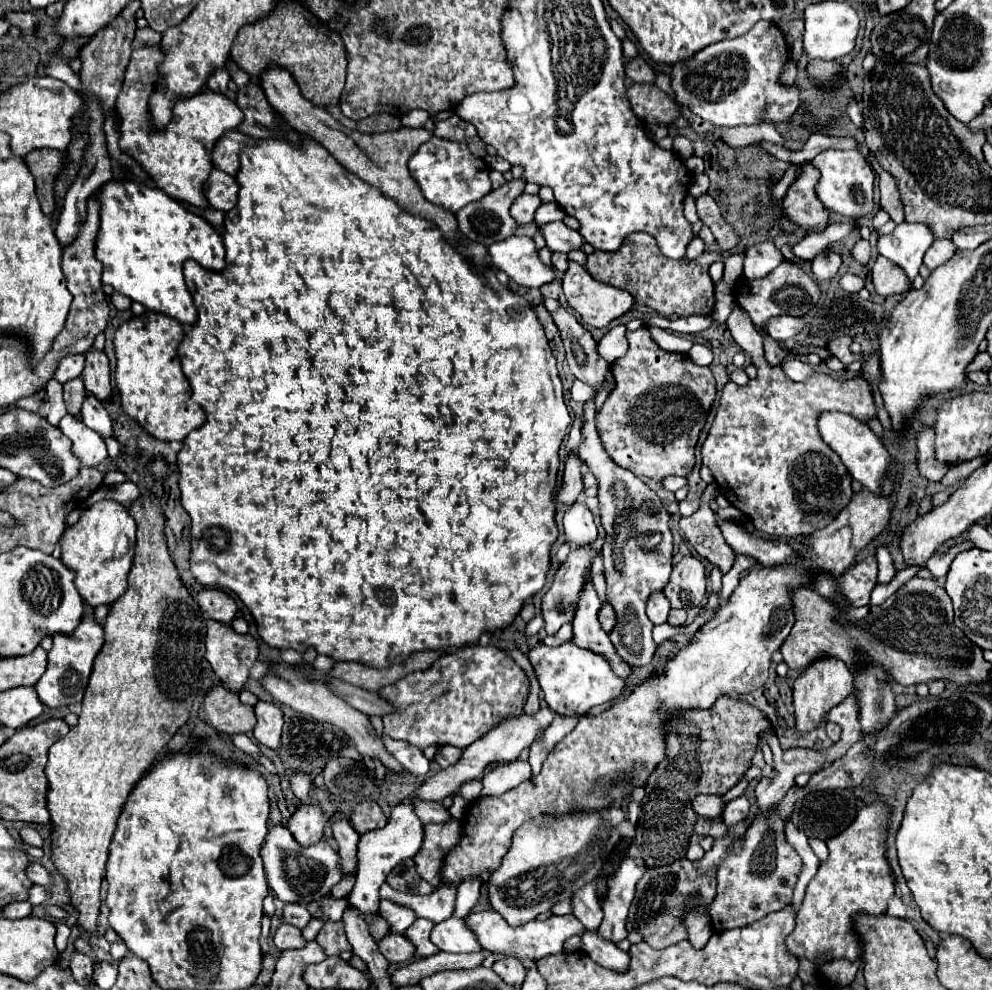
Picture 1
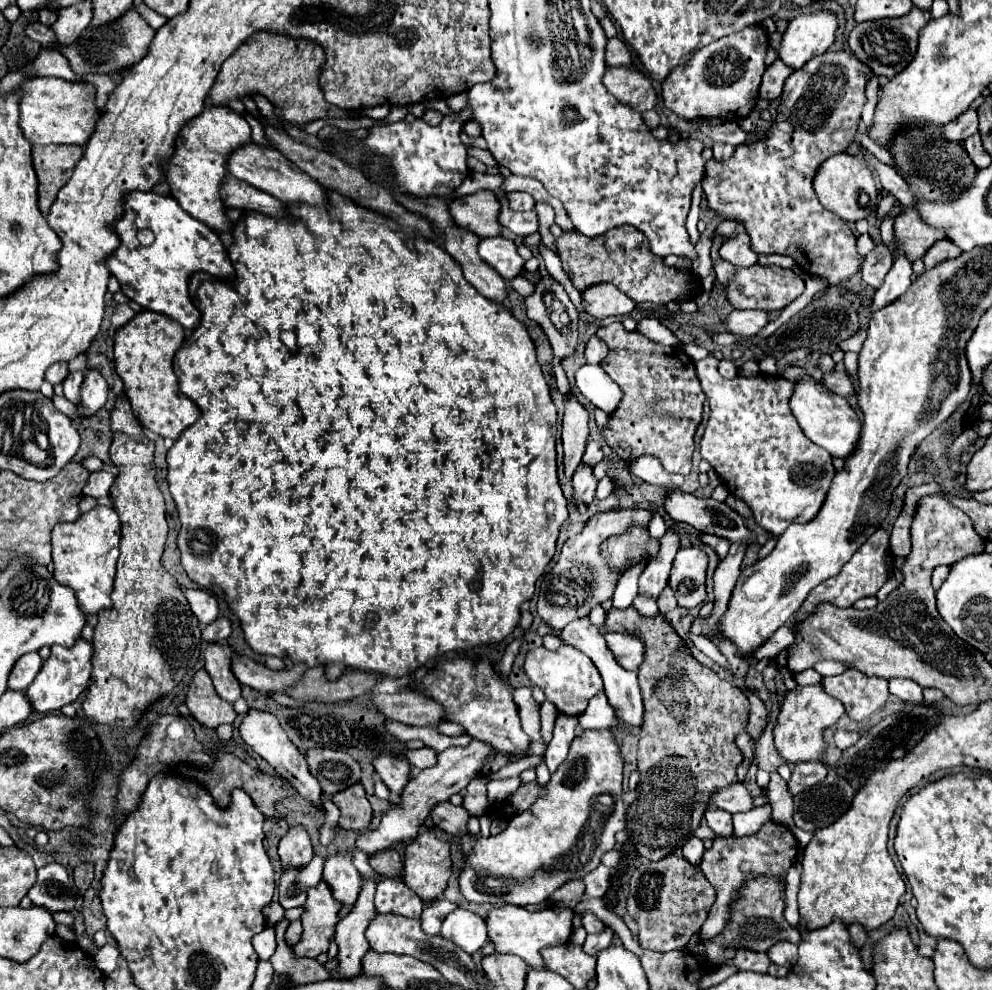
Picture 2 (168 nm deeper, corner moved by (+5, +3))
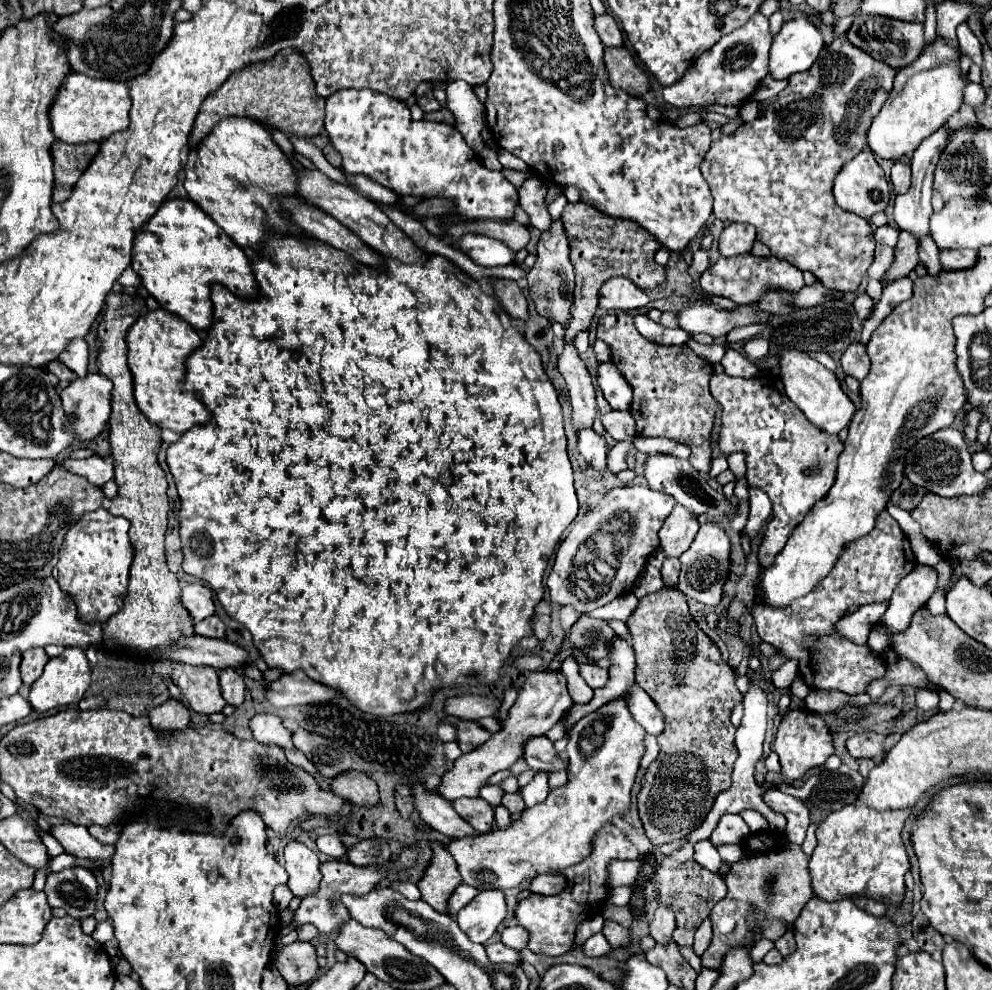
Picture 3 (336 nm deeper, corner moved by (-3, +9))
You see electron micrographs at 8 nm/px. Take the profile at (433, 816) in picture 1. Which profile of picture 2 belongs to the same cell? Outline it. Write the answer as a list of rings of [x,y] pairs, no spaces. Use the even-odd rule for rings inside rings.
[[[439,802],[429,816],[429,824],[447,834],[469,834],[467,820],[469,814],[461,806],[453,806],[451,802]]]

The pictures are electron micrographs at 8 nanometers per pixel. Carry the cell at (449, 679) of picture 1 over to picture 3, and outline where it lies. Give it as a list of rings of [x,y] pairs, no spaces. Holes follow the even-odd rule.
[[[535,736],[529,742],[525,742],[523,758],[535,772],[555,772],[555,770],[567,770],[567,758],[563,758],[553,742],[547,736]]]

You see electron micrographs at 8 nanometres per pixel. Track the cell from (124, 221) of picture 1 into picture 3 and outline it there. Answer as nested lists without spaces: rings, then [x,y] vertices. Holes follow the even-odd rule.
[[[175,198],[159,206],[155,220],[135,238],[131,266],[161,308],[183,318],[195,330],[211,328],[213,306],[209,292],[213,284],[221,284],[241,298],[255,298],[259,294],[245,252],[191,200]]]

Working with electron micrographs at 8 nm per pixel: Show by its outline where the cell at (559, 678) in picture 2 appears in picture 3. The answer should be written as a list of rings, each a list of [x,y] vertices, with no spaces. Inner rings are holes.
[[[581,664],[581,676],[585,678],[585,682],[595,690],[595,688],[603,688],[605,684],[607,684],[607,678],[609,678],[609,674],[607,674],[607,668],[601,668],[601,666],[597,666],[597,664]]]

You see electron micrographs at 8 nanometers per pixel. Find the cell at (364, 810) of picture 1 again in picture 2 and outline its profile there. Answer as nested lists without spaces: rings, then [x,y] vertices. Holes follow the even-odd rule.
[[[355,784],[355,786],[339,792],[331,800],[341,810],[341,818],[339,818],[341,828],[359,830],[359,832],[369,828],[373,812],[371,812],[371,806],[367,802],[367,796],[365,796],[365,790],[361,784]]]

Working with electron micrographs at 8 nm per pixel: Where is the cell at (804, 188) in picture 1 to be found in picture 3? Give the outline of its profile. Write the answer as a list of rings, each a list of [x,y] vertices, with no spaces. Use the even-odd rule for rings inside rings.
[[[837,38],[833,40],[831,44],[827,44],[819,58],[813,62],[811,70],[805,70],[803,74],[793,74],[789,78],[789,86],[777,94],[777,98],[759,114],[757,120],[753,122],[745,122],[741,124],[733,134],[729,136],[721,136],[719,140],[711,142],[711,148],[707,150],[705,158],[703,158],[703,166],[701,166],[701,172],[703,172],[703,178],[707,180],[707,184],[711,186],[711,194],[715,198],[715,204],[713,204],[713,214],[715,218],[723,220],[723,222],[745,222],[745,224],[753,224],[757,228],[757,240],[761,240],[765,246],[769,246],[771,254],[775,258],[781,258],[781,260],[787,260],[789,264],[797,266],[799,270],[807,270],[811,272],[825,288],[833,290],[833,292],[855,292],[861,284],[861,280],[865,278],[867,274],[867,268],[871,266],[873,262],[873,250],[875,250],[875,240],[873,240],[873,230],[871,230],[871,224],[865,220],[865,218],[857,218],[855,214],[851,212],[845,212],[841,210],[835,200],[833,200],[833,180],[835,180],[835,174],[851,160],[855,158],[863,148],[865,148],[865,134],[867,134],[867,128],[869,124],[873,122],[873,118],[877,116],[877,112],[881,110],[883,102],[887,100],[887,94],[891,92],[893,88],[893,78],[895,78],[897,70],[893,66],[887,66],[875,58],[871,58],[867,52],[859,50],[857,46],[851,46],[851,42],[847,42],[845,38]]]

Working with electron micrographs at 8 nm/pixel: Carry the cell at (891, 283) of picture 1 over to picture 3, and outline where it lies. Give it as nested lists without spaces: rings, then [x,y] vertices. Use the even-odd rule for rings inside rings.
[[[877,244],[877,248],[875,248],[875,260],[869,266],[869,276],[875,278],[875,280],[881,280],[883,274],[887,272],[887,268],[891,266],[891,262],[893,262],[893,248]]]

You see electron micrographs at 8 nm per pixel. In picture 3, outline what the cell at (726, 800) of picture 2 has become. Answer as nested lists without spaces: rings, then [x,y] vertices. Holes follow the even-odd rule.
[[[767,790],[763,794],[765,802],[769,808],[777,810],[777,812],[783,812],[787,816],[787,838],[793,842],[793,844],[801,844],[803,838],[805,838],[805,832],[807,832],[807,826],[809,826],[809,816],[811,816],[811,808],[795,798],[795,796],[789,796],[789,794],[783,794],[779,790]]]

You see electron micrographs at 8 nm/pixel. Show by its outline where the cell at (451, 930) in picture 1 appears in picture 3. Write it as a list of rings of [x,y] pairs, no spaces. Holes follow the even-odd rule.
[[[483,890],[457,914],[459,928],[469,936],[471,942],[485,944],[499,922],[507,914],[503,890]]]

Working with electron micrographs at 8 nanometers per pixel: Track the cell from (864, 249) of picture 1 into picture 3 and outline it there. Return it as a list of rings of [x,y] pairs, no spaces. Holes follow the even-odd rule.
[[[881,226],[881,228],[875,228],[875,240],[877,244],[887,244],[887,246],[895,246],[897,244],[897,234],[899,230],[893,228],[893,226]]]

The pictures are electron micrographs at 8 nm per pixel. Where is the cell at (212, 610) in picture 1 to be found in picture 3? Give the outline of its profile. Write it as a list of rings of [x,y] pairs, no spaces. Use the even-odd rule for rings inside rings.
[[[201,582],[185,584],[181,588],[179,600],[183,602],[183,608],[191,614],[193,622],[199,622],[199,620],[215,614],[213,592],[211,592],[211,588],[207,584],[201,584]]]

